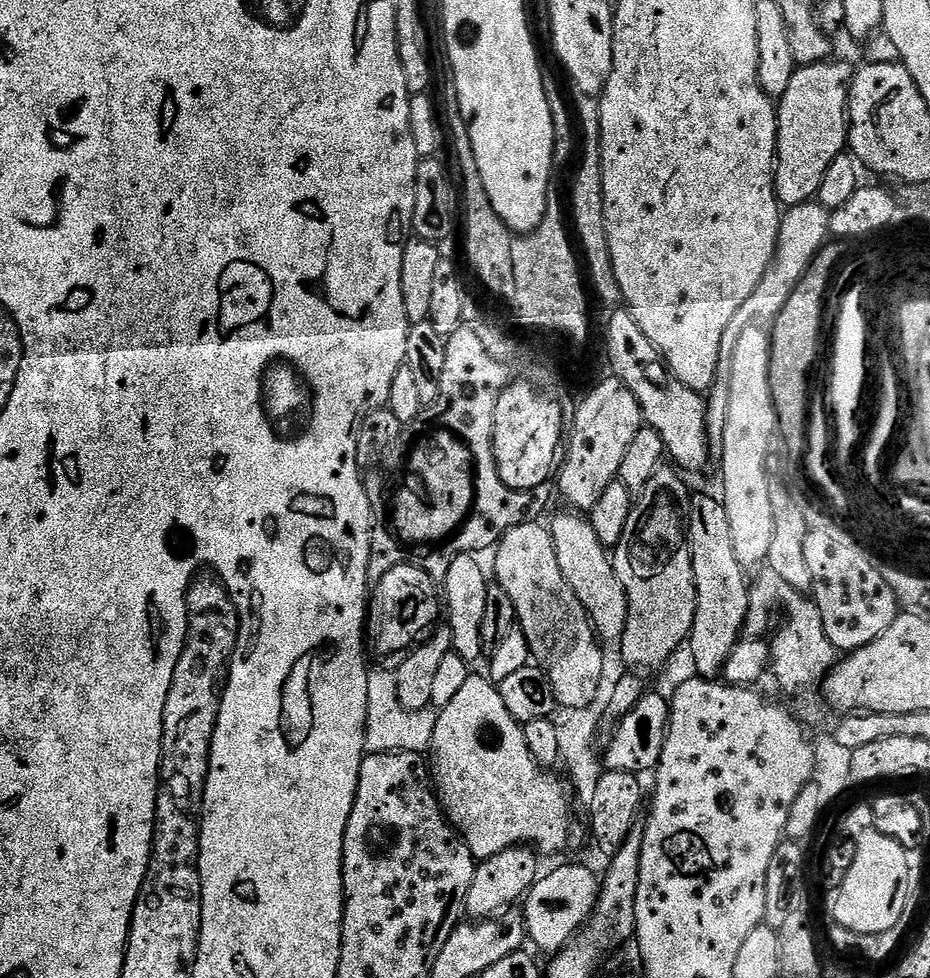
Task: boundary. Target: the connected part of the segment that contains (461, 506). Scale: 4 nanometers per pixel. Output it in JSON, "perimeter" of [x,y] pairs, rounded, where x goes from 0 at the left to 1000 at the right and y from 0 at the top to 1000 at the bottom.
{"perimeter":[[[485,440],[465,442],[444,462],[442,460],[438,463],[437,481],[438,479],[434,496],[427,501],[426,512],[422,511],[419,515],[419,536],[425,547],[439,558],[465,555],[468,557],[470,554],[481,553],[503,531],[503,526],[508,521],[508,511],[512,508],[512,489],[506,460]]]}

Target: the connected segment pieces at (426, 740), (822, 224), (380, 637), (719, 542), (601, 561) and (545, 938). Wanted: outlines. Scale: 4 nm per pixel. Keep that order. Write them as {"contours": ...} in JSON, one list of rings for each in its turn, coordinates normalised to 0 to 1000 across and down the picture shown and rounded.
{"contours":[[[[397,686],[394,714],[396,715],[396,733],[394,734],[391,763],[397,770],[449,769],[456,771],[463,766],[470,729],[460,724],[448,728],[437,726],[437,722],[432,722],[432,718],[428,718],[425,686]]],[[[881,207],[854,209],[842,218],[839,226],[839,242],[834,248],[834,264],[830,268],[829,275],[819,284],[819,288],[815,288],[811,301],[806,301],[806,305],[802,305],[802,309],[796,314],[794,321],[789,321],[785,333],[781,333],[781,342],[776,346],[774,355],[775,381],[783,381],[785,370],[789,370],[789,354],[794,354],[794,346],[797,345],[798,337],[814,334],[818,329],[833,327],[834,322],[841,317],[841,313],[845,313],[845,305],[849,305],[854,292],[858,292],[862,280],[891,244],[891,220],[891,214],[886,213]]],[[[435,575],[424,579],[415,587],[406,599],[399,606],[396,615],[396,628],[394,631],[394,658],[404,671],[426,671],[438,668],[444,661],[453,657],[461,649],[462,643],[475,630],[475,609],[471,604],[471,598],[458,587],[458,583],[451,576]]],[[[748,507],[744,513],[744,522],[740,526],[740,553],[744,559],[744,582],[746,583],[746,591],[748,592],[748,631],[746,632],[746,640],[743,648],[740,649],[738,655],[739,666],[744,666],[744,679],[748,682],[747,690],[753,693],[770,693],[777,688],[778,678],[785,673],[785,669],[789,665],[789,661],[795,658],[798,653],[796,645],[800,642],[800,633],[803,635],[806,630],[806,593],[803,593],[802,582],[799,577],[794,575],[794,566],[789,566],[789,550],[785,546],[785,530],[781,530],[781,521],[777,514],[773,510],[770,511],[766,507]]],[[[624,526],[602,528],[591,536],[596,562],[600,566],[600,579],[604,579],[604,591],[617,603],[622,616],[632,626],[637,640],[646,655],[666,655],[667,649],[673,644],[675,631],[675,608],[658,578],[655,565],[643,554],[643,546],[639,546],[635,531]]],[[[606,883],[595,892],[586,891],[576,901],[576,905],[568,911],[561,924],[563,935],[563,948],[569,962],[572,961],[588,975],[597,975],[614,963],[616,957],[632,944],[637,931],[641,928],[641,918],[645,914],[645,900],[632,888],[624,883]]]]}

